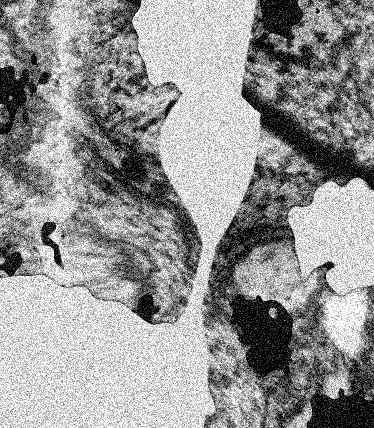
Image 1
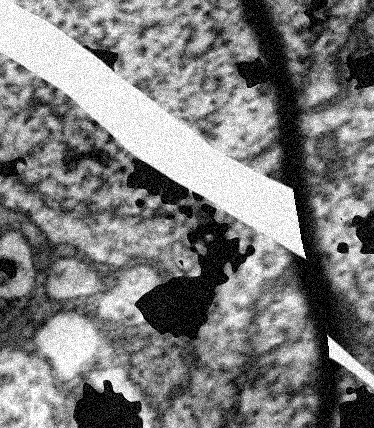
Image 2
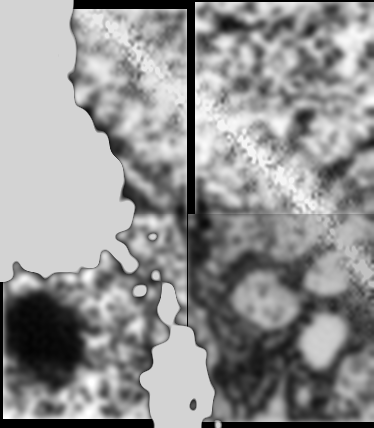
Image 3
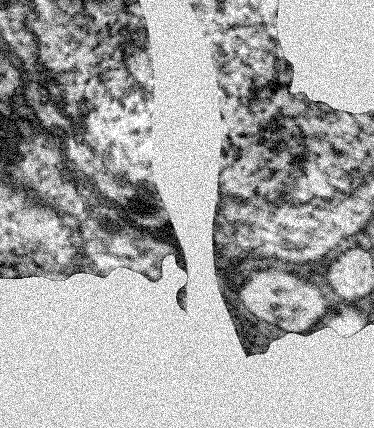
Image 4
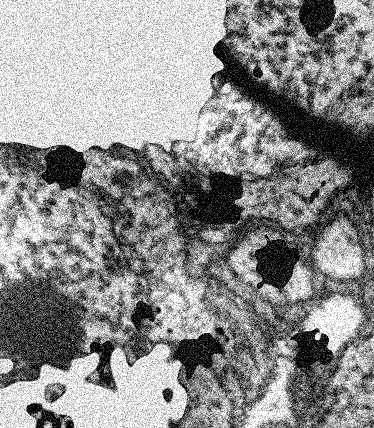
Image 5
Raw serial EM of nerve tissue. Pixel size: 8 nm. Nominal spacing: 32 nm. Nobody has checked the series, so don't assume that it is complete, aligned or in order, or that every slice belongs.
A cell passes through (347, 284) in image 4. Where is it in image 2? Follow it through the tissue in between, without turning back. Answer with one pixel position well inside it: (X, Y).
(71, 279)

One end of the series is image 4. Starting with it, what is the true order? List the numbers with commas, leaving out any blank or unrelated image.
4, 1, 3, 5, 2

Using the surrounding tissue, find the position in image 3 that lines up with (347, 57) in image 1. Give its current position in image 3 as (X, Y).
(324, 29)

